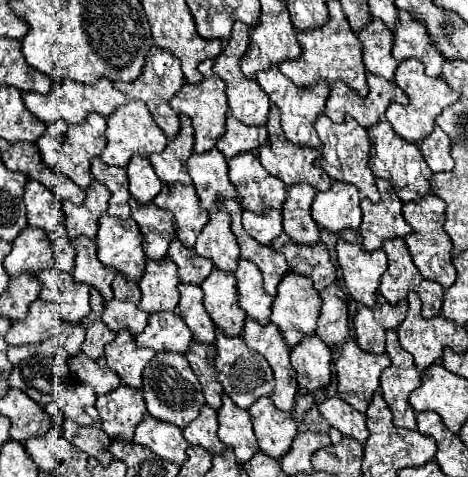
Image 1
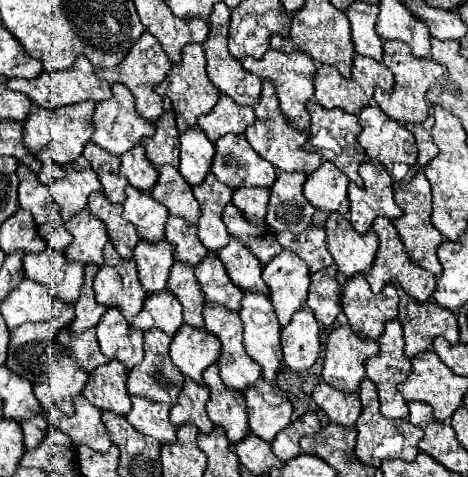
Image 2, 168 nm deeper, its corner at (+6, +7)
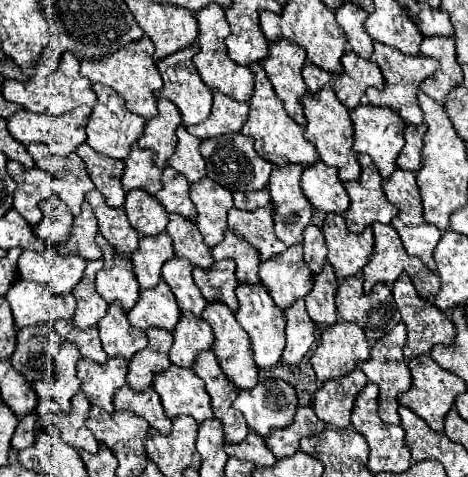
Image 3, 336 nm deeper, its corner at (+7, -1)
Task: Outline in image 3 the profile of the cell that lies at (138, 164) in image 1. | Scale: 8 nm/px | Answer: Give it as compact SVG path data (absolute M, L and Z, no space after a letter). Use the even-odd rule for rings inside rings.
M137 144L131 148L131 154L125 160L123 170L123 190L145 190L149 194L155 194L161 188L161 168L153 164L153 154L149 150L139 148Z

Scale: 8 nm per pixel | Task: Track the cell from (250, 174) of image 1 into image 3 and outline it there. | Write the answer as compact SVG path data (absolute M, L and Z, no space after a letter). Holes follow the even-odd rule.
M229 134L201 142L201 156L207 162L207 178L215 180L217 184L229 188L231 192L251 192L267 188L273 164L263 160L255 148L253 140L243 134Z

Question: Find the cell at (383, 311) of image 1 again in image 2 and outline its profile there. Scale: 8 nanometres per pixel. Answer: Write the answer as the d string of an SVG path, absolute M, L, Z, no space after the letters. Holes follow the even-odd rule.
M356 274L342 288L342 310L356 334L378 340L384 324L398 316L396 288L386 284L380 294L374 294L364 274Z

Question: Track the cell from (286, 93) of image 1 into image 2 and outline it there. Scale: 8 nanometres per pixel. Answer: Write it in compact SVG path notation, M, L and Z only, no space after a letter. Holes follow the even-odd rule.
M268 50L264 54L262 60L254 60L250 56L246 56L242 60L242 66L260 76L260 78L272 78L272 82L276 84L276 92L278 92L278 100L280 100L280 110L288 116L292 126L300 126L300 130L306 130L310 126L310 116L306 112L306 104L310 102L310 98L314 96L314 84L312 84L312 76L316 72L316 66L312 62L310 56L306 56L306 52L280 52L280 50Z

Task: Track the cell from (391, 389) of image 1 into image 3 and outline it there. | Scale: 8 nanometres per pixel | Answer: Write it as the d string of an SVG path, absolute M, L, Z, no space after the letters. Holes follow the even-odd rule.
M399 322L387 336L383 336L381 340L375 342L375 346L371 348L371 358L367 362L357 364L357 368L367 376L367 380L379 386L379 416L387 424L399 424L397 396L411 388L411 372L409 372L409 366L403 356L403 346L405 346L405 338L407 338L405 334L407 334L405 324Z

